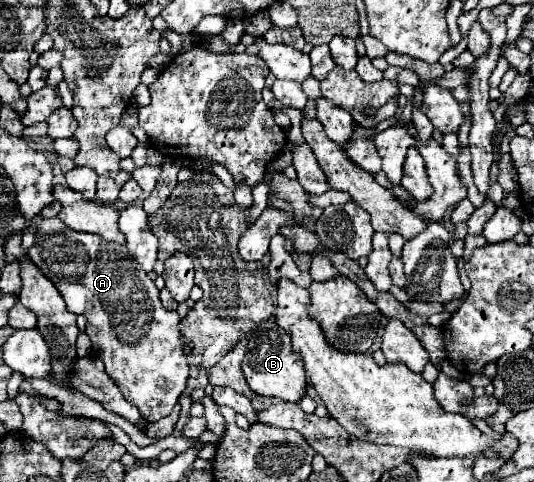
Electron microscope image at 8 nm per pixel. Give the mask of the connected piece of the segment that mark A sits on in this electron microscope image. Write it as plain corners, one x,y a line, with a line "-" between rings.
58,218
42,220
42,224
34,226
34,234
34,246
28,250
30,260
62,292
68,310
86,316
86,334
92,340
92,350
104,362
108,376
118,384
124,398
134,404
142,416
150,416
150,420
154,422
168,416
176,406
180,394
186,390
188,380
186,356
174,356
176,348
162,348
162,344
176,346
178,342
178,314
162,306
158,298
158,288
148,278
148,274
138,268
138,262
126,252
126,246
106,242
96,234
76,232

